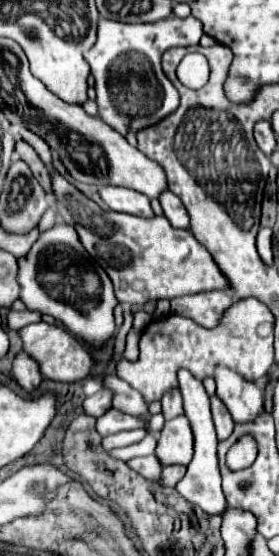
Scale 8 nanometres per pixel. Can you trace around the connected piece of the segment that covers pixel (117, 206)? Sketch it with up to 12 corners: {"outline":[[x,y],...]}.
{"outline":[[102,187],[112,211],[154,217],[150,199],[134,189]]}

